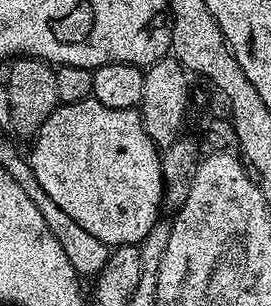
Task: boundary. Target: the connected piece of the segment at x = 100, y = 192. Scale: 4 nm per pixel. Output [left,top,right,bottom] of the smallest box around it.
[28,98,163,246]

